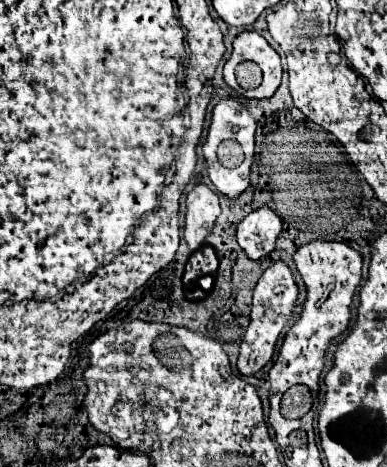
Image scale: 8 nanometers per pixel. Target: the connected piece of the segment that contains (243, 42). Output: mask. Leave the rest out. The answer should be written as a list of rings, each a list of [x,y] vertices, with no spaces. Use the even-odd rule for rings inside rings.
[[[243,31],[233,41],[233,55],[225,63],[225,71],[223,73],[225,73],[225,83],[231,89],[235,89],[237,93],[241,93],[243,97],[269,99],[269,97],[273,97],[273,93],[277,91],[277,87],[281,85],[281,73],[283,71],[281,71],[279,53],[259,33]],[[241,61],[255,61],[261,67],[261,71],[263,71],[263,83],[257,89],[243,91],[237,85],[237,81],[235,81],[235,67]]]

